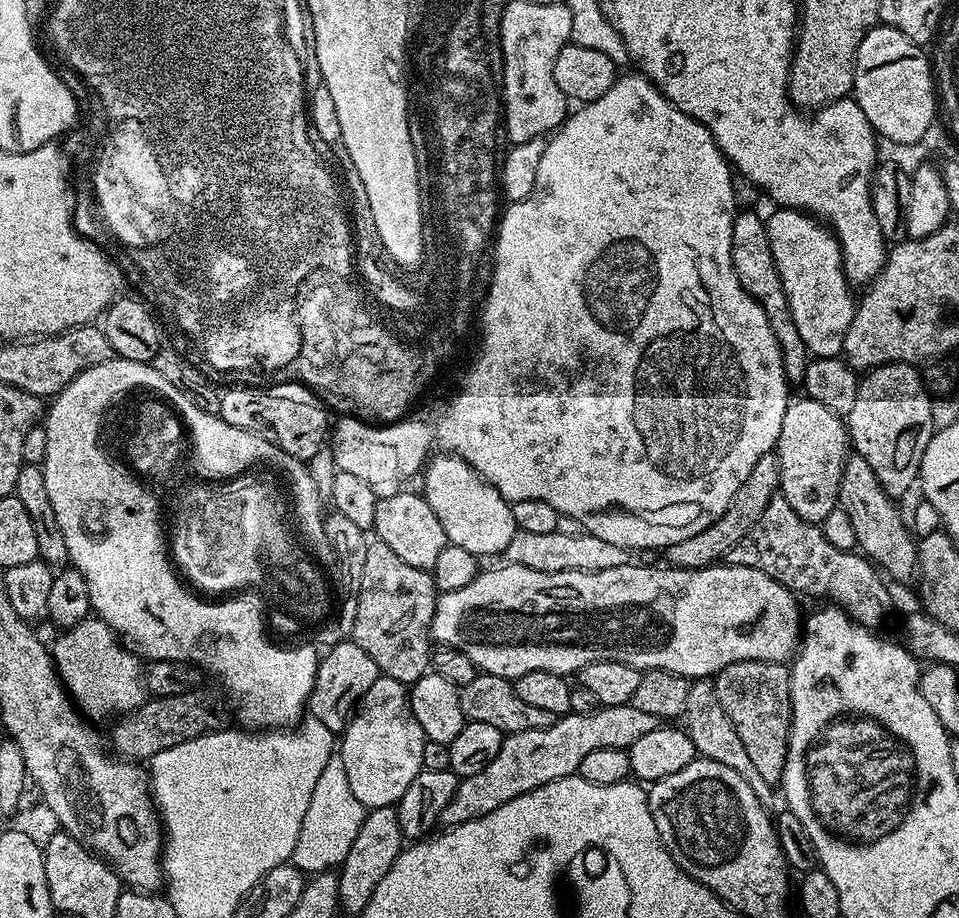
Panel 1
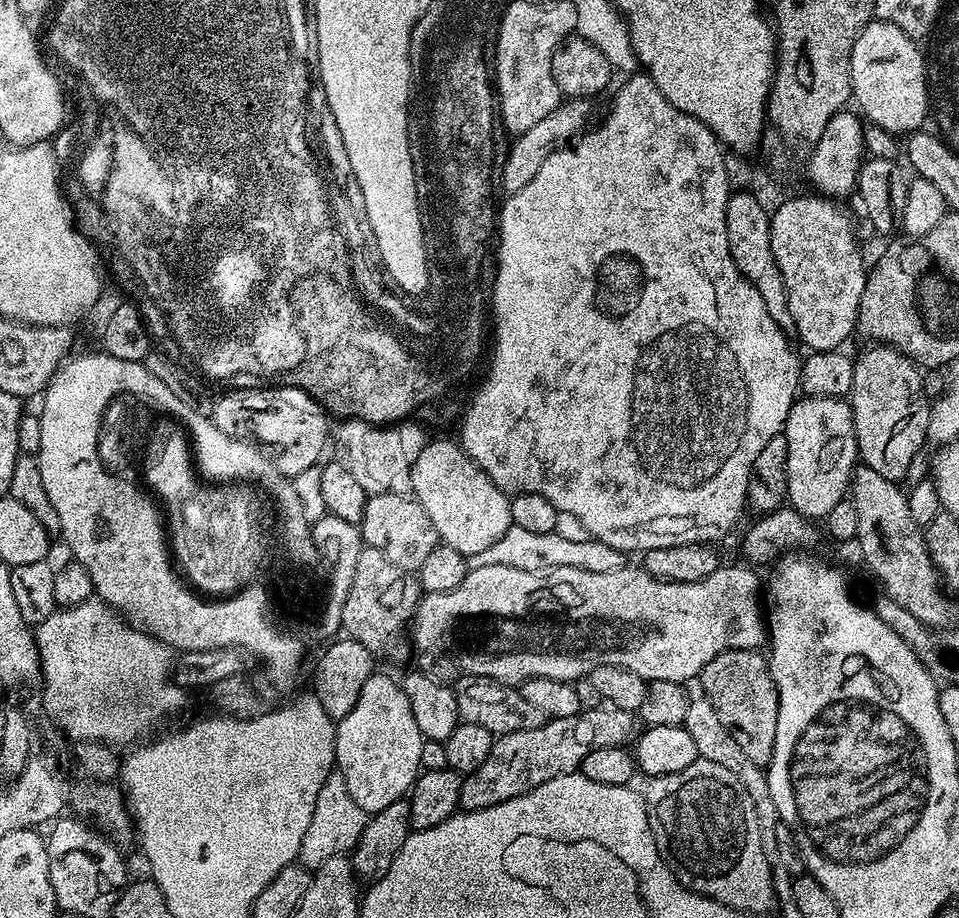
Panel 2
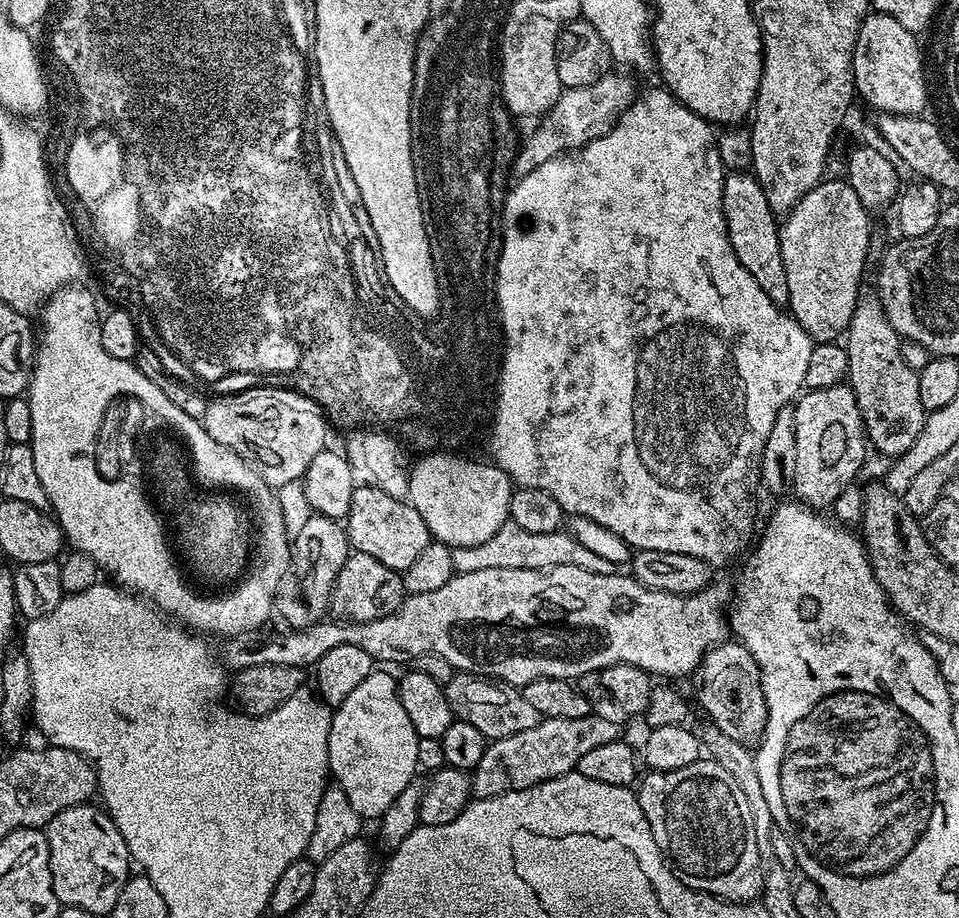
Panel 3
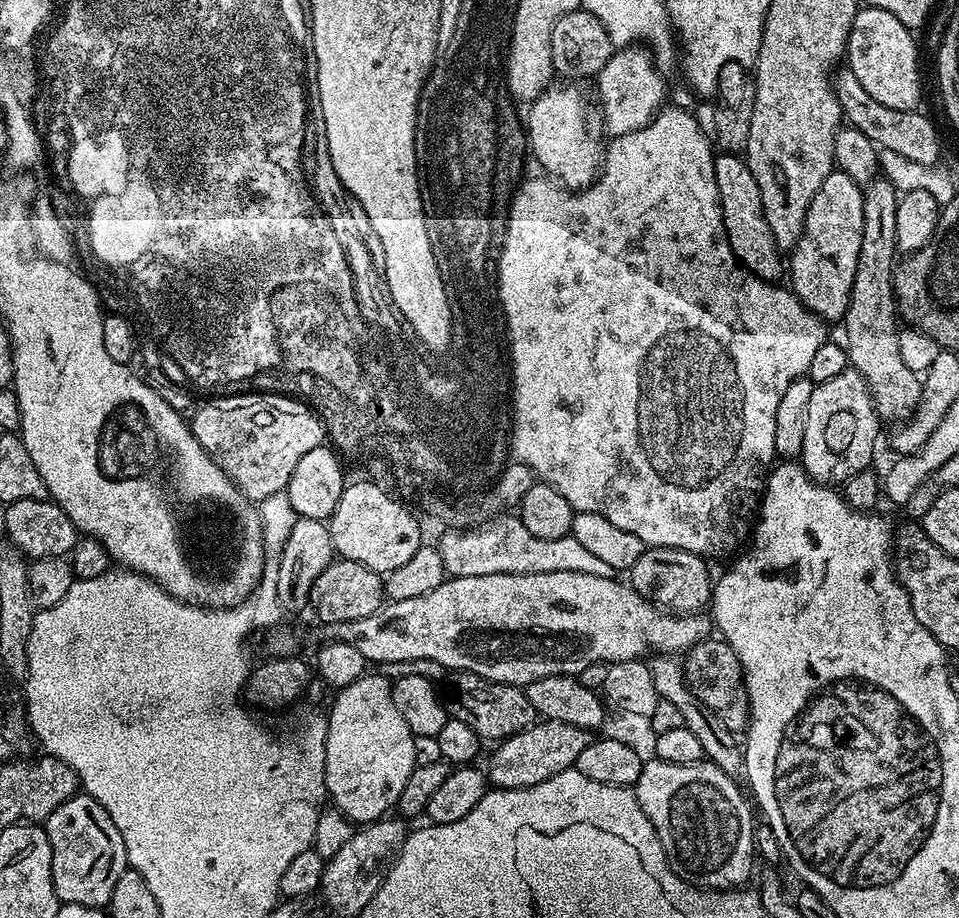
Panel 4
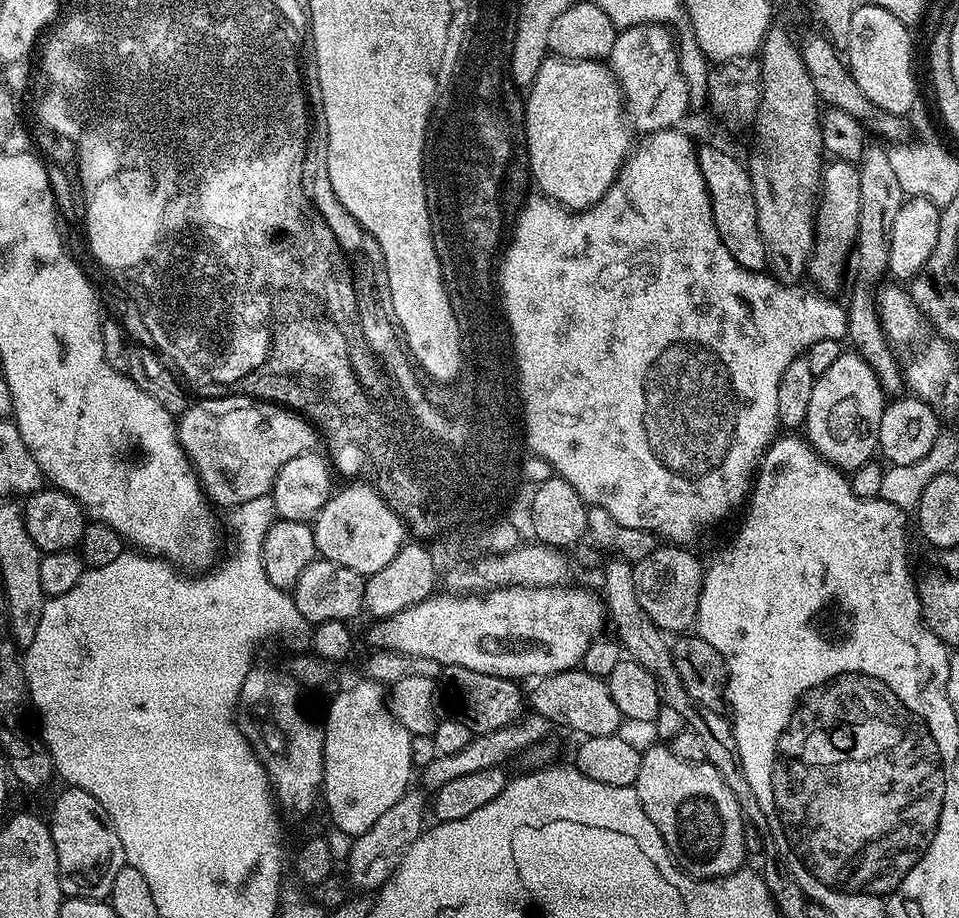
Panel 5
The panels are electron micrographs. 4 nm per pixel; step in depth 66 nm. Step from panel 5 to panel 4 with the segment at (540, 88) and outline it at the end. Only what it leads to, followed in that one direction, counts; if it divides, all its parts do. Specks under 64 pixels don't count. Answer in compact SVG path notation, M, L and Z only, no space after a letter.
M549 87L537 100L531 101L528 120L526 116L526 144L551 179L569 190L583 190L598 179L602 167L602 144L588 129L583 94L576 88L556 87Z

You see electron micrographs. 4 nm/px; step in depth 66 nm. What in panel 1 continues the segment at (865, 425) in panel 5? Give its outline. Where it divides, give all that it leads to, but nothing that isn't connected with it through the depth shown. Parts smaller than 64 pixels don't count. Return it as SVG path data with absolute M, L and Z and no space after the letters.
M799 399L789 403L774 449L780 467L779 495L794 506L794 514L822 522L830 510L838 507L844 462L850 452L848 429L845 421L826 410L822 402Z

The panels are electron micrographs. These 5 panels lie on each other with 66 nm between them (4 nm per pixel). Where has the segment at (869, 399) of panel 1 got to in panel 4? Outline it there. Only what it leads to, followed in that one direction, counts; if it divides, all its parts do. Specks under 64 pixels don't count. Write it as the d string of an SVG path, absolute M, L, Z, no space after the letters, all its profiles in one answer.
M877 178L872 181L863 189L864 205L862 206L862 246L860 247L860 253L858 254L858 270L854 274L854 286L852 287L852 293L850 294L850 302L848 303L848 309L844 312L844 318L842 321L842 327L844 327L844 337L842 337L842 343L845 348L848 349L848 363L855 372L862 374L862 378L868 383L868 389L870 390L870 398L874 402L874 410L881 421L888 422L888 420L896 420L895 422L903 422L912 415L912 411L918 406L918 398L920 397L920 385L922 383L921 377L916 376L916 372L910 365L904 361L904 352L900 349L900 332L896 329L898 325L898 313L896 311L896 295L892 289L892 273L896 271L896 265L898 263L898 249L896 247L896 239L898 238L898 193L896 187L893 186L888 180L883 178Z

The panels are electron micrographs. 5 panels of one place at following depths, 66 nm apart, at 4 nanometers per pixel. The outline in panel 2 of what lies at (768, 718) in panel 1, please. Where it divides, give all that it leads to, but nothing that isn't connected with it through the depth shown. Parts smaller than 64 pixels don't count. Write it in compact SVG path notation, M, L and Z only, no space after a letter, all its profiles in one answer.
M747 648L730 650L715 656L705 666L703 695L714 708L722 725L734 736L739 749L754 762L767 766L774 754L774 734L778 731L780 692L772 677L772 669L763 651Z

